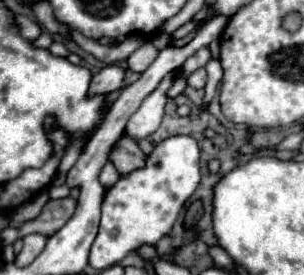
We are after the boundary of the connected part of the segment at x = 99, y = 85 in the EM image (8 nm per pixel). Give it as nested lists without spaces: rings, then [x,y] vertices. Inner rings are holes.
[[[109,65],[105,69],[101,69],[97,75],[93,75],[91,79],[91,85],[89,85],[89,97],[95,97],[95,95],[105,95],[105,93],[113,93],[121,87],[123,83],[123,69],[117,67],[117,65]]]

